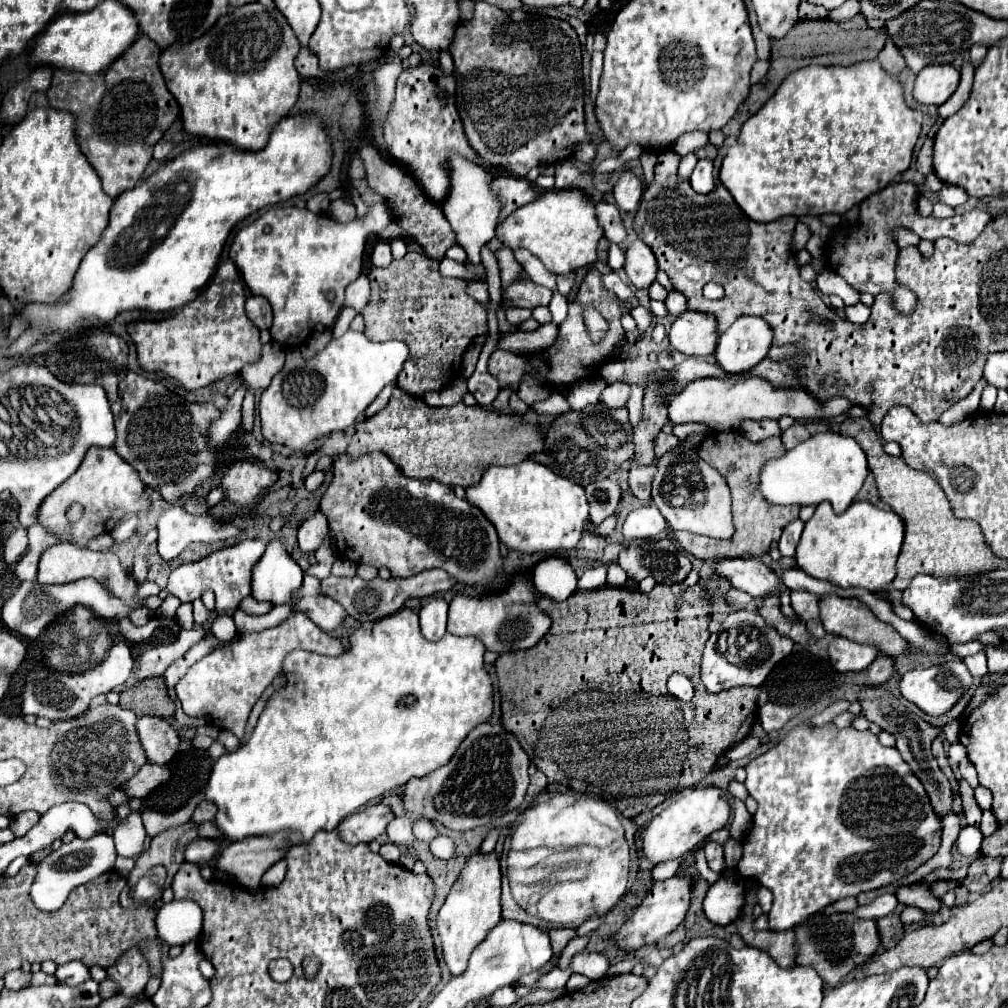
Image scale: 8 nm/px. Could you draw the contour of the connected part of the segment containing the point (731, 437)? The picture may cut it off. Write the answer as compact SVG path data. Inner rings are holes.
M739 431L707 435L707 439L699 445L699 457L727 479L727 483L731 487L731 495L733 495L733 523L735 523L737 531L727 541L715 541L715 539L705 539L703 535L671 531L673 537L679 541L679 545L699 559L723 559L723 557L743 557L749 553L751 555L767 553L769 545L773 541L779 541L785 525L799 517L797 505L787 505L787 507L771 505L769 501L765 501L765 497L761 497L761 493L757 489L759 487L759 469L765 465L767 459L781 457L783 453L785 453L785 447L781 443L781 437L769 437L765 441L753 443L747 437L743 437Z

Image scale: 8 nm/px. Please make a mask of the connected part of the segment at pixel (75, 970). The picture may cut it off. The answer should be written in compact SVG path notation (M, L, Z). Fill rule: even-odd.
M71 961L71 963L65 963L65 965L57 967L55 977L63 985L81 985L91 975L89 975L89 967L87 965L83 965L81 961Z

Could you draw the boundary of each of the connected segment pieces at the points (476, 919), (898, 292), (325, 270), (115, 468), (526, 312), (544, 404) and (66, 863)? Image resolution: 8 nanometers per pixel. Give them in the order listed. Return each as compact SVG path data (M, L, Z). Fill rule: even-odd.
M479 849L467 857L459 879L453 883L441 911L437 917L437 931L443 943L443 955L449 971L457 977L467 969L467 957L471 957L471 949L487 937L487 933L501 921L501 871L499 859L495 853L483 855Z
M897 181L885 187L883 191L867 197L859 205L859 219L857 227L853 229L839 229L825 245L823 255L827 261L827 269L835 271L841 275L851 287L855 287L859 293L889 293L893 297L895 309L899 313L911 313L915 309L917 297L908 288L897 283L895 277L895 259L899 253L899 247L893 239L895 229L909 229L917 233L921 239L935 241L939 237L951 237L959 243L971 243L989 223L991 215L983 209L973 209L965 211L963 215L955 215L953 219L937 219L937 217L921 217L917 211L917 201L919 201L921 189L915 183L905 183Z
M387 203L381 205L373 205L367 213L365 219L353 219L347 223L339 223L335 219L331 219L325 213L313 213L309 209L297 209L297 207L275 207L265 211L257 221L241 227L229 247L229 257L231 261L237 265L245 285L249 287L249 291L253 295L261 295L265 297L271 307L273 307L273 327L271 327L271 337L285 345L285 347L301 347L313 327L317 323L331 327L343 307L343 299L345 299L345 287L355 281L361 273L363 267L363 251L365 251L365 241L369 235L379 235L387 223L393 219L393 211ZM265 227L269 227L271 231L265 233ZM333 291L337 293L335 301L327 301L325 293Z
M95 447L87 451L83 465L43 501L39 511L39 523L55 533L63 533L69 527L65 511L71 503L81 503L85 507L83 517L73 525L77 545L85 545L89 539L101 533L109 533L121 521L123 513L139 513L149 509L151 499L147 493L147 485L139 479L139 473L135 473L135 469L127 461L123 461L115 453L115 449Z
M507 307L505 309L505 313L507 313L507 321L511 323L511 325L518 326L520 324L532 317L532 311L530 309L519 308L519 307Z
M551 393L551 397L547 401L541 401L533 407L537 413L553 413L553 415L561 415L571 411L567 399L561 393Z
M97 833L91 839L75 837L71 843L63 843L61 849L53 851L47 859L43 859L37 867L37 877L31 887L31 899L41 911L57 911L65 901L71 889L85 885L113 869L117 859L117 851L113 845L113 837L109 833Z

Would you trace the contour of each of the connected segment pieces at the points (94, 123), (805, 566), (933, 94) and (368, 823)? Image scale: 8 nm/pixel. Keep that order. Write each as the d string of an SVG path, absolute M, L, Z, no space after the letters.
M139 35L135 43L117 59L113 61L105 71L95 73L95 75L85 75L85 73L75 73L75 71L63 71L55 69L51 87L47 91L49 105L59 111L67 111L75 115L77 125L75 125L75 135L81 153L87 157L91 167L97 171L103 183L103 191L109 197L119 197L123 191L133 189L137 181L141 179L147 163L153 157L153 147L155 143L163 137L167 127L177 119L179 115L179 103L171 95L171 91L165 85L163 73L159 69L159 47L145 35Z
M855 501L845 513L837 515L831 509L831 503L821 503L817 505L815 515L805 523L803 535L797 545L797 565L805 573L817 579L827 579L833 585L839 585L843 589L849 587L865 587L873 593L889 589L891 581L895 579L895 561L899 557L903 543L903 521L897 517L893 511L883 511L867 501Z
M951 63L925 67L915 81L913 97L921 105L943 105L959 85L959 69Z
M371 803L367 809L363 809L359 813L353 813L353 815L345 817L339 823L341 839L351 843L351 845L371 843L381 833L385 833L385 827L389 825L389 821L393 817L395 815L393 815L393 811L387 805Z

